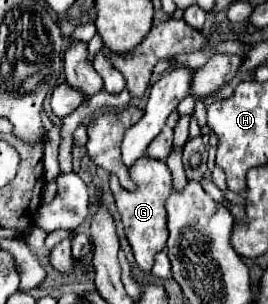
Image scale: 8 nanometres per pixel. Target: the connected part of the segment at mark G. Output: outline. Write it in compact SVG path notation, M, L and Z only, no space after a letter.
M142 156L134 162L134 166L130 168L130 176L136 182L136 190L134 192L126 192L120 184L116 176L110 176L110 190L114 194L118 212L122 216L122 224L124 224L124 232L126 238L132 246L136 264L148 272L154 264L154 254L164 250L166 240L168 240L168 228L166 228L166 208L164 202L172 190L172 174L168 170L168 166L160 160L154 160L150 156Z

